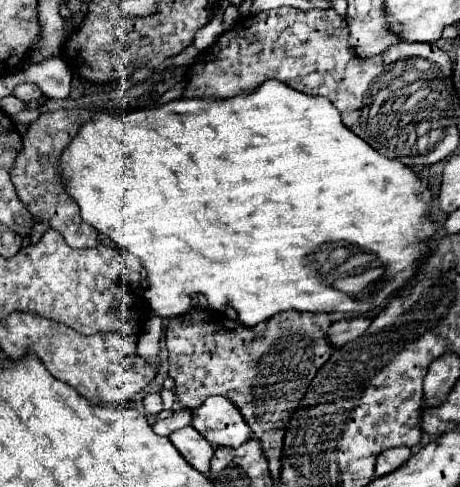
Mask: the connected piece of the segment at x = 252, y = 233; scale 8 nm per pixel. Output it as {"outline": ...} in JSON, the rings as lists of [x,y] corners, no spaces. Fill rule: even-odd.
{"outline":[[[266,80],[252,94],[242,94],[232,100],[218,100],[218,102],[200,100],[200,98],[174,100],[164,106],[134,110],[130,112],[130,116],[124,116],[124,114],[114,116],[112,112],[98,112],[92,122],[80,128],[78,136],[64,150],[60,162],[62,162],[62,178],[66,180],[66,190],[80,206],[82,220],[92,224],[98,232],[116,240],[124,250],[132,252],[142,260],[142,266],[146,268],[150,278],[150,284],[144,292],[144,302],[156,316],[162,316],[162,318],[174,318],[174,316],[186,314],[188,310],[186,300],[190,298],[190,294],[196,294],[196,292],[208,298],[208,304],[212,310],[222,310],[224,306],[232,306],[238,312],[238,320],[248,328],[260,322],[266,322],[274,314],[284,310],[366,314],[382,308],[384,302],[390,302],[392,298],[398,296],[396,292],[398,292],[400,272],[412,268],[416,262],[418,266],[426,262],[426,258],[430,256],[430,248],[426,242],[436,234],[436,226],[428,218],[428,206],[434,196],[428,180],[418,178],[414,168],[378,154],[362,138],[350,132],[342,124],[338,110],[332,106],[328,98],[296,92],[278,80]],[[326,240],[344,240],[374,252],[386,268],[384,278],[380,280],[380,288],[388,284],[388,294],[344,294],[332,286],[326,286],[320,274],[312,268],[308,260],[308,256],[314,250],[318,250]]]}

